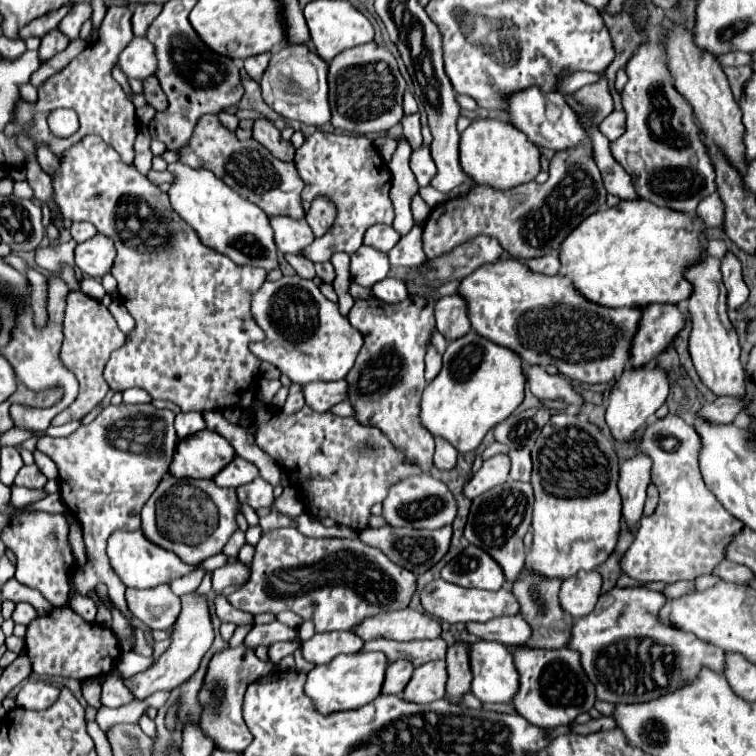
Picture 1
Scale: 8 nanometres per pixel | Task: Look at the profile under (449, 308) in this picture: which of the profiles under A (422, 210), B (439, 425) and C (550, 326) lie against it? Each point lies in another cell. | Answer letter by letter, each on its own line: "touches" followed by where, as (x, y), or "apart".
A: apart
B: touches (460, 337)
C: touches (467, 308)

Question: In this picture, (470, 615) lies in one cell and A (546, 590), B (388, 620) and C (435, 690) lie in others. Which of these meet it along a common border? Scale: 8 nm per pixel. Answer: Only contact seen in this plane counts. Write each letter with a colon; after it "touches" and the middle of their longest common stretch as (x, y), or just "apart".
A: touches (516, 598)
B: touches (433, 617)
C: apart

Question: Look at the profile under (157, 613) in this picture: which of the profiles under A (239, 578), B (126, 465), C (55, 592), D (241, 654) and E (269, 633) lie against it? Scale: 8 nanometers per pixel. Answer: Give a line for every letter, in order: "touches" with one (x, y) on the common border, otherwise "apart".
A: apart
B: touches (127, 604)
C: apart
D: apart
E: apart

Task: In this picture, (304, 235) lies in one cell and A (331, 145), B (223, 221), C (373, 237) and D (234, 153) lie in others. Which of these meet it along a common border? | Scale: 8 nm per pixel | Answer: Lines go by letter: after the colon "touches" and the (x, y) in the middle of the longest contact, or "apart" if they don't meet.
A: touches (308, 246)
B: touches (273, 234)
C: apart
D: touches (288, 216)

